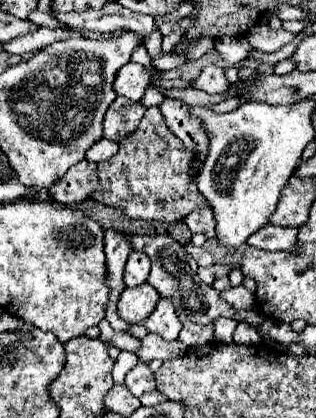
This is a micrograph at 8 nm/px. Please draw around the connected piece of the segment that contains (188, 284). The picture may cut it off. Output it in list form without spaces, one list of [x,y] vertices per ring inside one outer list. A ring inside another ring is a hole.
[[[155,234],[155,236],[133,236],[131,238],[133,242],[133,250],[141,250],[149,256],[151,260],[151,274],[147,278],[147,282],[161,294],[161,296],[167,296],[167,298],[173,298],[173,304],[177,306],[177,314],[181,318],[181,322],[197,322],[197,324],[213,324],[219,316],[225,316],[225,318],[235,318],[235,320],[245,320],[249,322],[251,326],[259,326],[263,322],[263,316],[255,314],[251,308],[249,310],[235,310],[231,308],[227,302],[223,302],[219,298],[219,292],[213,290],[209,284],[201,282],[193,270],[189,268],[187,264],[187,258],[185,258],[185,250],[183,246],[171,238],[171,236],[165,236],[165,234]]]

